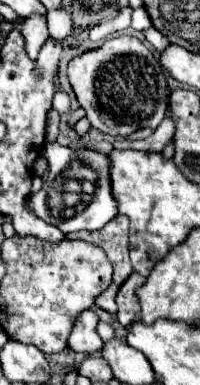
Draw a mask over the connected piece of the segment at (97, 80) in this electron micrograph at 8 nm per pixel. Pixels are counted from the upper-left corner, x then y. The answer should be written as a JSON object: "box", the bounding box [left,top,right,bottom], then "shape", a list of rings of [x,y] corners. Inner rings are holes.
{"box":[68,36,166,136],"shape":[[[134,36],[106,40],[100,48],[80,54],[68,64],[68,82],[86,110],[92,128],[110,136],[130,136],[140,128],[158,128],[166,116],[166,76],[154,54]]]}

